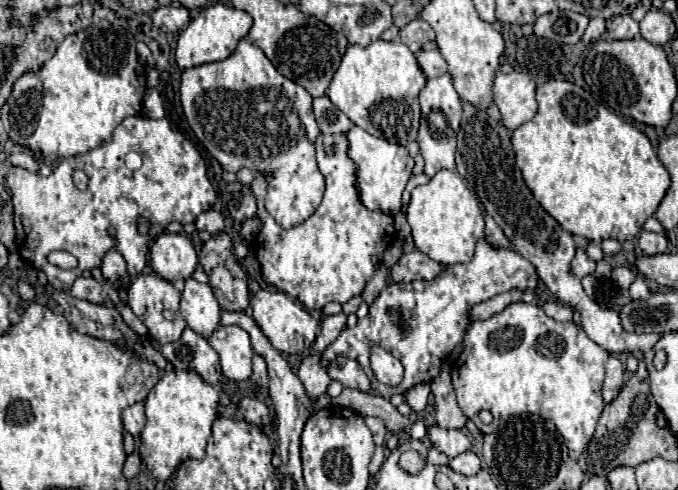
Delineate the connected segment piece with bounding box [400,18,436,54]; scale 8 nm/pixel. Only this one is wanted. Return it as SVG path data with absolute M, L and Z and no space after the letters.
M422 18L418 20L412 20L410 24L406 24L402 30L400 30L400 40L416 54L426 42L432 42L436 36L434 36L434 30L430 28L430 24L426 24Z

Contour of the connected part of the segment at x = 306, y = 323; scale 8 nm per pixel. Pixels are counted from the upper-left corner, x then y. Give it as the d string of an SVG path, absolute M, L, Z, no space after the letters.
M270 290L256 292L250 300L250 306L254 312L254 320L258 322L258 326L262 328L262 332L278 352L304 354L314 344L314 338L320 330L320 312L314 314L306 310L300 302L286 296L284 292L270 292Z

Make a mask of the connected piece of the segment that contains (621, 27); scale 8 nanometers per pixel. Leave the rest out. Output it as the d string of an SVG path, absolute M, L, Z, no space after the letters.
M622 14L616 18L610 18L606 22L606 34L612 40L630 40L638 36L638 22L630 14Z

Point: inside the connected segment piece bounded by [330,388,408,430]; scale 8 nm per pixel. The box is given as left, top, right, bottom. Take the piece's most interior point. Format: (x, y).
(356, 400)

